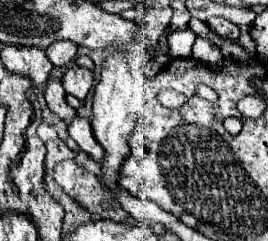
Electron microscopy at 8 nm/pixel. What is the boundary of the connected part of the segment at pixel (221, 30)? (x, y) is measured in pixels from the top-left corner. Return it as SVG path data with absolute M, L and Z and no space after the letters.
M213 17L213 19L209 19L207 23L209 23L209 27L211 27L213 31L217 31L221 37L227 37L227 39L233 39L233 41L239 39L239 27L237 27L235 23L231 23L231 21L223 19L223 17Z

